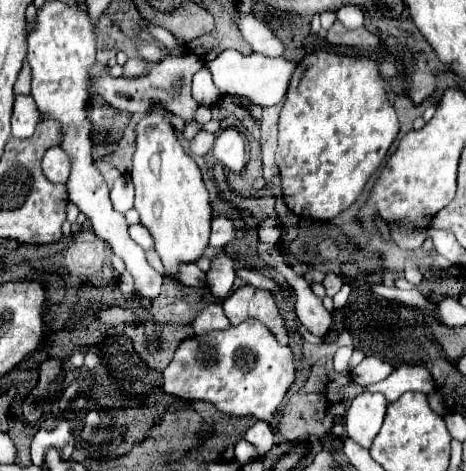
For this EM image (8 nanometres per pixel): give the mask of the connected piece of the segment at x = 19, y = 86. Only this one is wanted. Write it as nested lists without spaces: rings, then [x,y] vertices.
[[[25,63],[15,83],[15,95],[29,95],[29,89],[31,89],[31,69],[27,69],[27,63]]]

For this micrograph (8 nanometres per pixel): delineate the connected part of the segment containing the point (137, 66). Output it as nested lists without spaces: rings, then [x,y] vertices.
[[[129,59],[123,65],[123,77],[137,77],[141,73],[145,73],[145,63],[139,59]]]

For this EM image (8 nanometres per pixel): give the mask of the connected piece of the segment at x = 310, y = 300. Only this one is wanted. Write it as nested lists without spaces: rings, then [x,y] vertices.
[[[293,277],[291,287],[293,287],[295,297],[297,297],[295,311],[297,311],[299,321],[307,327],[309,333],[325,335],[333,323],[331,313],[323,307],[321,299],[311,291],[309,283],[303,277]]]

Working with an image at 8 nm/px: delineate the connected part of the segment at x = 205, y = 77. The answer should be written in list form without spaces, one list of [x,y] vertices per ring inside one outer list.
[[[201,67],[201,69],[193,75],[193,99],[195,99],[199,105],[211,107],[219,97],[221,97],[221,93],[219,93],[219,89],[215,87],[209,71],[207,71],[205,67]]]

